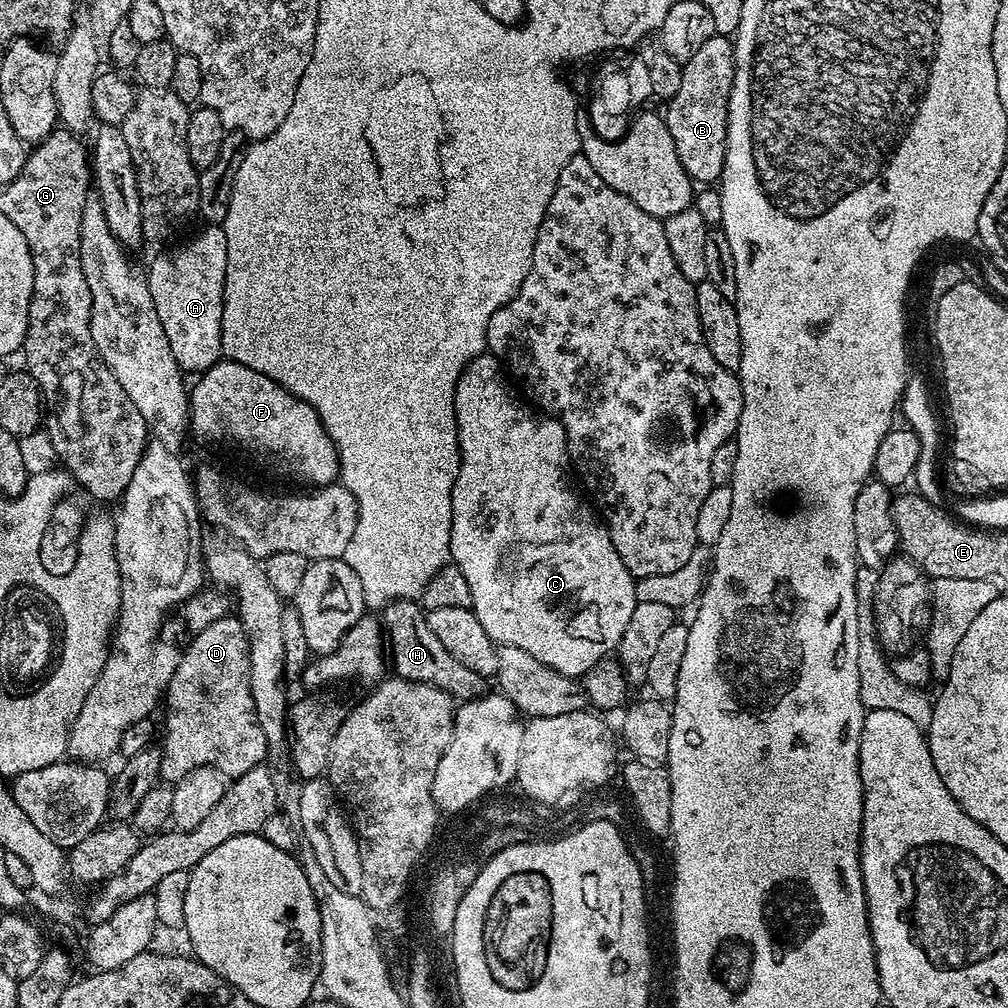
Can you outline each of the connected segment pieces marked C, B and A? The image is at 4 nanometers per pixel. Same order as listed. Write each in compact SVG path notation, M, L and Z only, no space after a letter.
M485 354L474 357L462 370L456 383L454 410L458 426L460 465L458 466L458 478L454 478L454 490L452 491L450 560L466 576L470 593L473 594L471 609L475 612L478 622L482 622L482 630L486 630L486 634L491 636L497 645L518 646L518 650L526 650L530 654L534 654L534 658L538 658L538 662L542 662L567 676L580 678L601 659L617 651L622 638L622 630L626 630L626 622L630 622L630 614L634 614L637 606L636 580L632 571L622 562L618 550L614 550L614 542L610 538L607 527L601 523L597 513L591 507L588 509L580 501L581 493L579 491L576 493L572 489L571 482L568 481L570 461L568 458L568 439L564 433L564 428L553 416L533 410L519 395L516 397L503 384L503 380L506 380L506 372L500 361L491 354Z
M714 35L695 52L694 58L683 61L682 83L678 85L678 94L667 101L662 115L670 130L670 138L674 138L674 150L678 150L678 162L682 162L682 170L697 185L712 186L717 183L726 162L726 134L728 133L728 103L730 90L734 86L734 44L727 36Z
M204 226L201 227L201 232L197 234L197 236L192 236L189 238L185 244L176 244L173 243L171 246L173 248L168 248L165 252L160 252L156 257L152 260L152 265L146 269L146 275L148 277L148 289L150 290L150 298L154 298L154 310L158 310L158 322L162 322L162 330L166 330L166 342L170 342L170 351L174 354L174 362L178 362L178 366L180 367L181 372L185 374L199 374L201 372L205 372L206 370L210 370L218 361L222 359L222 353L220 351L220 347L222 346L222 306L224 305L224 287L226 286L226 234L224 233L223 227L220 226Z

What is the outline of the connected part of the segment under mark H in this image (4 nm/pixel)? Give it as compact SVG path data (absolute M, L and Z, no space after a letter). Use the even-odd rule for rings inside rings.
M392 600L382 609L382 632L390 649L390 668L395 675L410 682L422 682L442 690L453 701L471 700L477 695L480 680L477 669L458 662L438 637L430 630L430 622L423 607L416 600Z

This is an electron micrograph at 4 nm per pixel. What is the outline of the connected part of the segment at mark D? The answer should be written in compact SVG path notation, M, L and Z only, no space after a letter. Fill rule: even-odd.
M229 614L218 618L218 622L210 622L210 626L206 626L202 631L195 633L191 637L192 641L188 644L188 649L185 647L180 653L180 661L174 670L174 674L168 683L168 691L162 697L164 708L164 728L162 724L162 736L164 732L164 744L162 743L162 766L160 767L160 775L165 781L179 782L184 780L191 772L199 768L217 768L223 772L225 777L235 778L246 774L248 770L254 770L261 767L265 763L267 753L267 743L265 742L262 730L257 727L255 718L255 706L251 698L251 688L248 685L248 642L247 635L244 633L243 626L240 624L240 619L236 614Z

